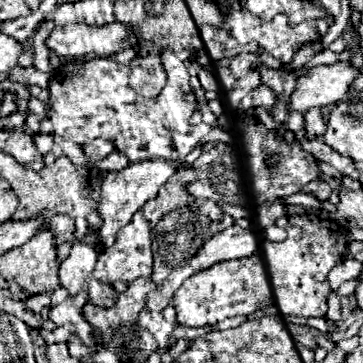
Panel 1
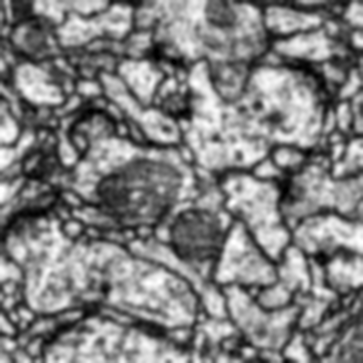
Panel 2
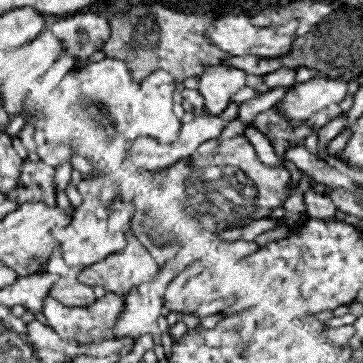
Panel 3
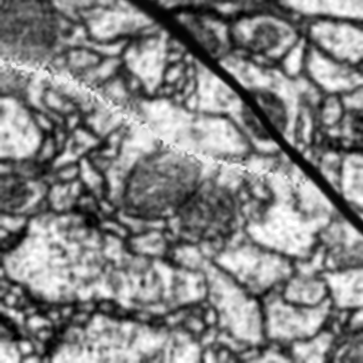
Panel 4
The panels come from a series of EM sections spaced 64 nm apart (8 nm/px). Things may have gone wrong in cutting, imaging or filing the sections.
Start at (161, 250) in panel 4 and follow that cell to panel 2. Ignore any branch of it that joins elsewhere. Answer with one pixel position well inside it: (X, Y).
(120, 236)

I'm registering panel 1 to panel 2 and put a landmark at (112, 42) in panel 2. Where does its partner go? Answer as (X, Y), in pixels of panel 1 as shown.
(241, 45)

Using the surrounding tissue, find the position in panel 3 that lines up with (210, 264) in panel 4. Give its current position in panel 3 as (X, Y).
(162, 270)

